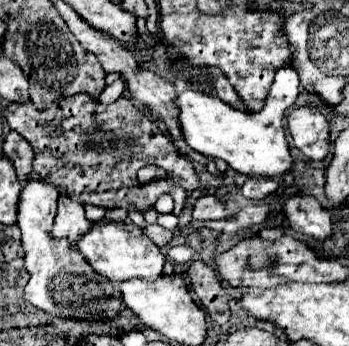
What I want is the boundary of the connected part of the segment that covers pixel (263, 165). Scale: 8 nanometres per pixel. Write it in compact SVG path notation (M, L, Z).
M281 66L275 74L275 82L271 92L267 94L267 102L261 112L247 114L239 112L219 96L187 90L175 98L175 106L179 108L179 124L185 142L205 154L207 158L221 158L233 170L249 174L249 176L281 176L291 170L293 158L289 154L289 146L283 132L283 114L287 108L295 104L299 96L299 76L295 68Z

